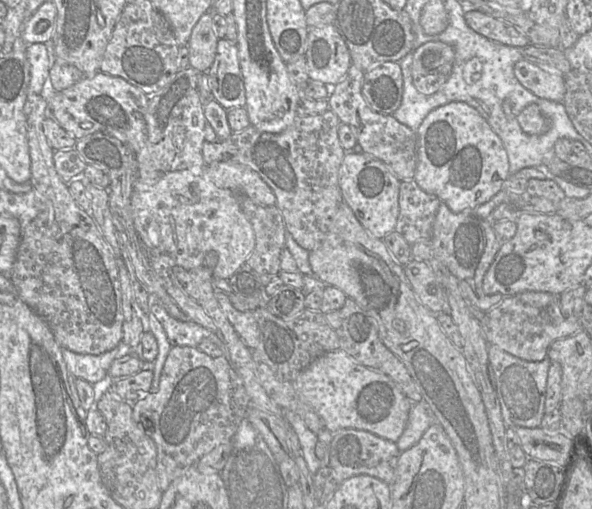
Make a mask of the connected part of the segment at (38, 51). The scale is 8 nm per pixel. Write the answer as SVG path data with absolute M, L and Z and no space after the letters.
M50 43L30 44L26 49L26 55L30 65L28 94L39 93L48 100L47 89L41 93L41 86L49 78L52 62L56 62L53 47Z

